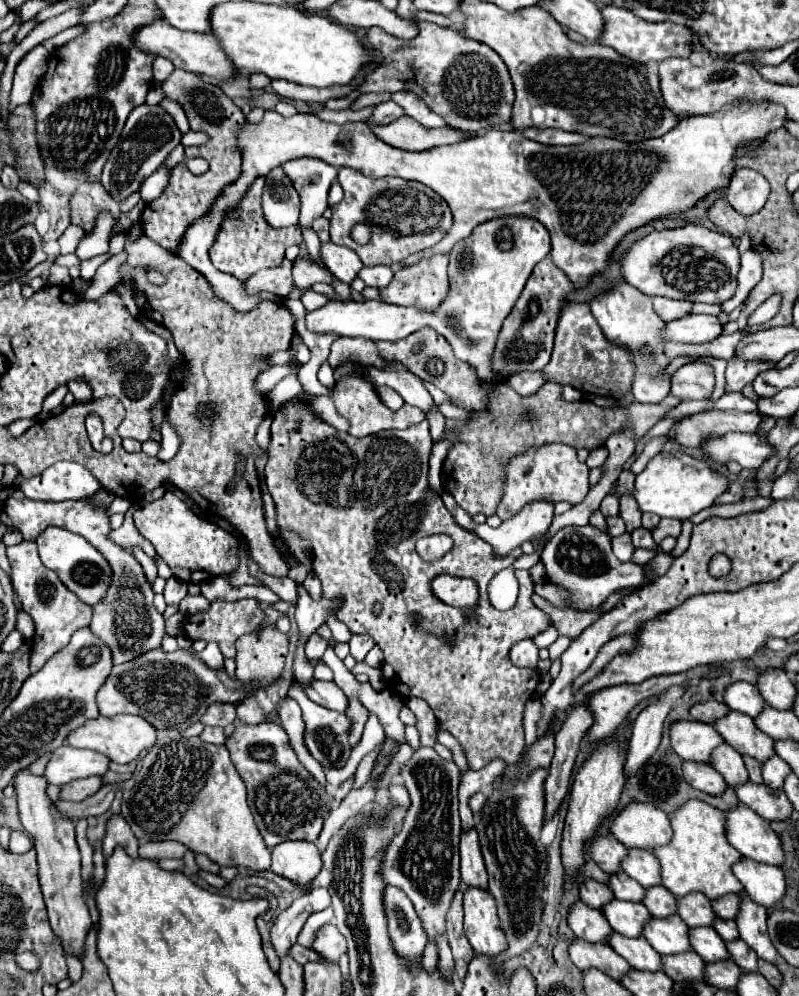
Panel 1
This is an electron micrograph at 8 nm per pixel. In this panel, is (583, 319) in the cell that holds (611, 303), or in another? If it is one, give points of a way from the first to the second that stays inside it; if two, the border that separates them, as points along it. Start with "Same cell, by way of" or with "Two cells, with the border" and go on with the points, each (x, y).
Two cells, with the border (589, 304), (591, 312), (594, 314), (604, 335), (611, 342), (614, 342), (614, 345), (627, 349), (631, 353), (634, 368), (632, 383)

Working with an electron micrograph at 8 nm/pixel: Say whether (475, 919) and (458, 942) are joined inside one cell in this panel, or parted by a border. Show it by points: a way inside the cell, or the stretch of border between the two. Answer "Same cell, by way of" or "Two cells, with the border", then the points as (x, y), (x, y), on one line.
Two cells, with the border (465, 889), (463, 896), (465, 913), (463, 930), (475, 954)

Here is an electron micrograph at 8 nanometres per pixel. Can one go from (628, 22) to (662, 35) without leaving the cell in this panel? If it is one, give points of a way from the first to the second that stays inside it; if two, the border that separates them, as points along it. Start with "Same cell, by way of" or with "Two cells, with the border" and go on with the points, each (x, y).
Same cell, by way of (644, 29)

